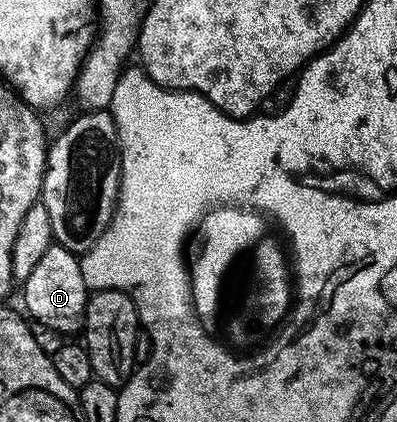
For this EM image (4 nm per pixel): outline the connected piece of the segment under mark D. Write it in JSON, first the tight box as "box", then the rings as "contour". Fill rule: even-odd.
{"box":[22,242,90,334],"contour":[[[53,242],[46,250],[46,254],[42,254],[38,266],[34,266],[30,278],[22,281],[22,288],[24,288],[25,308],[23,311],[35,323],[50,326],[50,330],[58,330],[62,334],[79,333],[83,329],[90,289],[82,278],[82,266],[77,253]]]}

